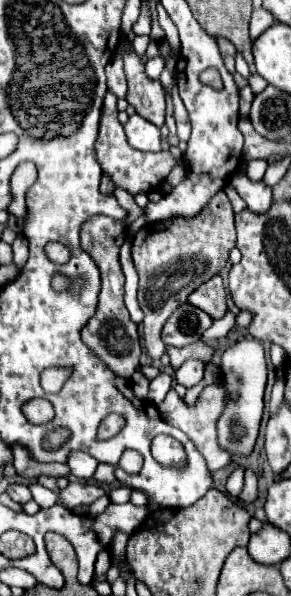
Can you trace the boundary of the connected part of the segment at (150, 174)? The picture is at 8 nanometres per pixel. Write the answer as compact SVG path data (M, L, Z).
M110 92L104 98L104 108L102 108L102 118L100 118L100 130L98 130L98 140L96 140L96 160L102 166L102 172L108 174L108 178L114 182L116 188L124 188L126 192L130 192L132 196L140 194L140 192L154 192L160 190L160 184L168 178L168 174L174 170L176 166L176 158L170 152L152 152L152 154L144 154L144 152L136 152L134 148L128 146L122 124L116 118L118 110L116 110L116 96L112 96Z

